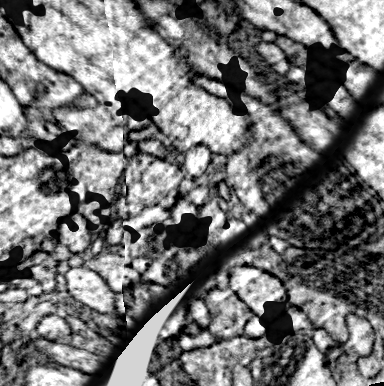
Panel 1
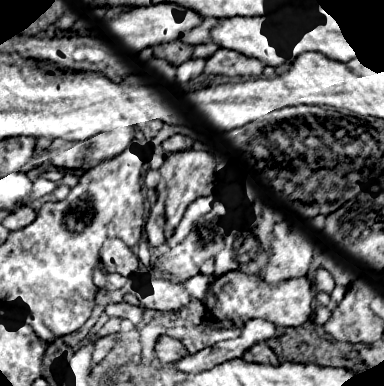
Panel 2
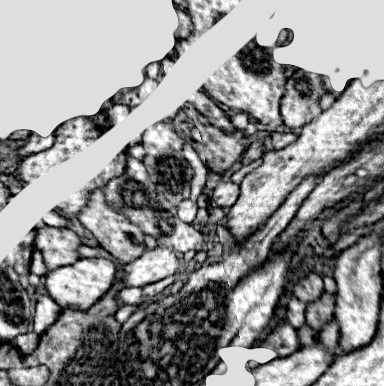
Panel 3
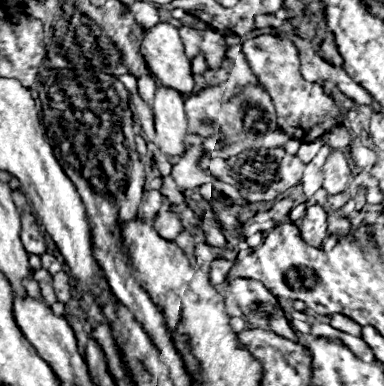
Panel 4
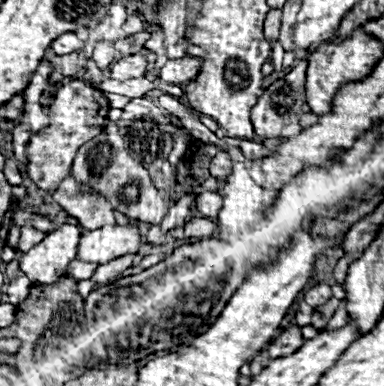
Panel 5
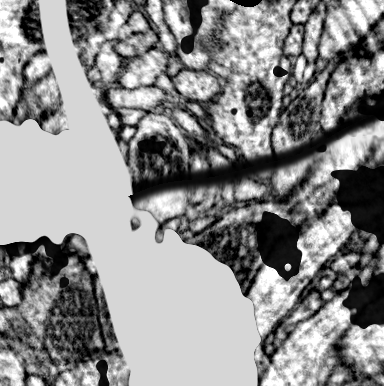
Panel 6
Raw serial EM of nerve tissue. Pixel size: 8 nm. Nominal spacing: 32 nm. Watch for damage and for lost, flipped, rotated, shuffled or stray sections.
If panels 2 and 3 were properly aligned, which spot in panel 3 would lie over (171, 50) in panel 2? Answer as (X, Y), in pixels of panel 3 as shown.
(324, 309)

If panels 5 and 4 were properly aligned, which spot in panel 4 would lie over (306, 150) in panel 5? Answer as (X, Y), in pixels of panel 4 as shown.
(203, 315)

